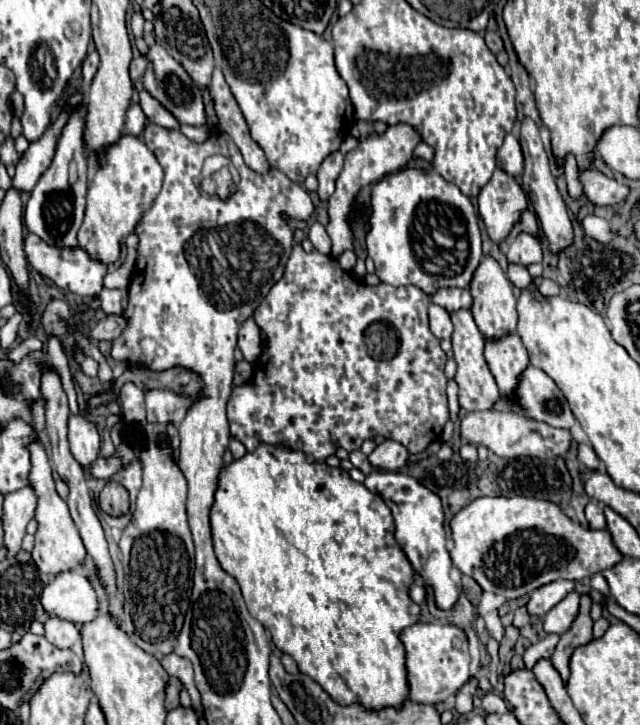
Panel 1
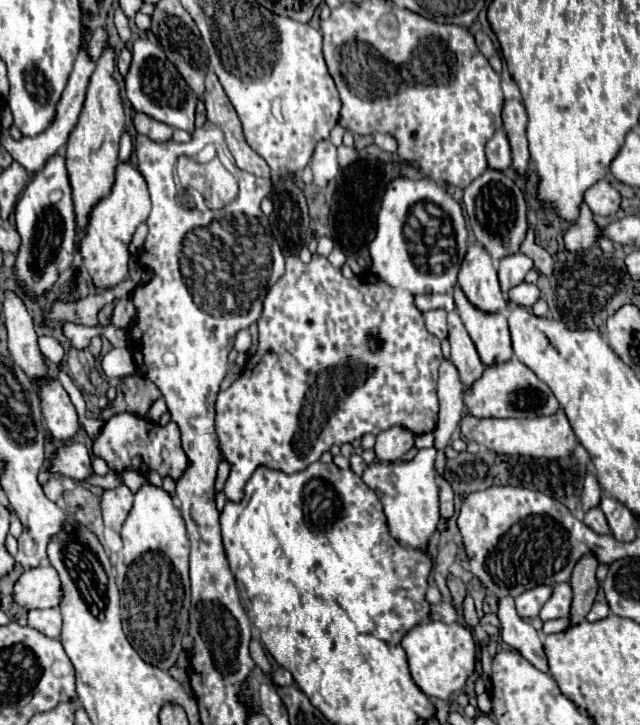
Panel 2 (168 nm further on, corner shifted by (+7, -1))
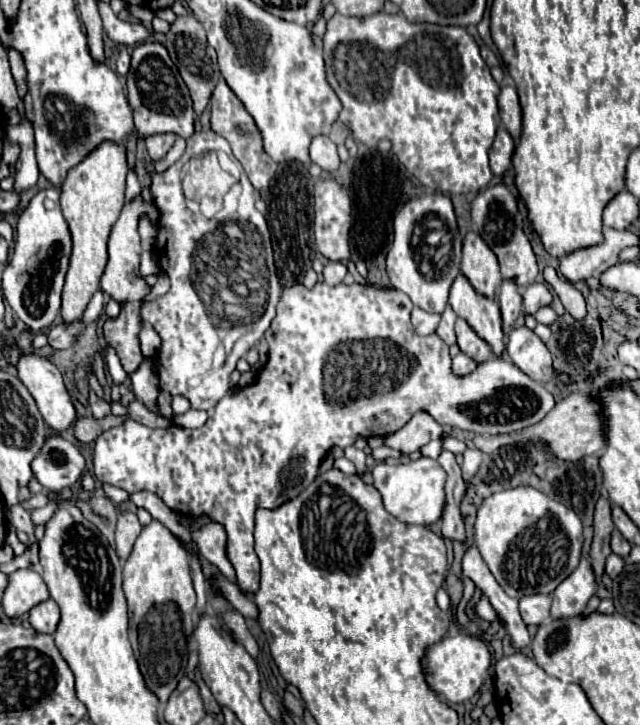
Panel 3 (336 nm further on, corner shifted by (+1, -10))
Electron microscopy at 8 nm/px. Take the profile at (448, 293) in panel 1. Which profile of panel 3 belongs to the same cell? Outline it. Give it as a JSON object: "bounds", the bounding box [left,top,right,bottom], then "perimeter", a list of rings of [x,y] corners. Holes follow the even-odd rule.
{"bounds":[412,306,440,336],"perimeter":[[[414,306],[414,310],[412,310],[412,324],[414,324],[414,328],[416,328],[416,332],[420,336],[434,334],[438,322],[440,322],[438,314],[430,314],[430,312],[424,312],[418,306]]]}

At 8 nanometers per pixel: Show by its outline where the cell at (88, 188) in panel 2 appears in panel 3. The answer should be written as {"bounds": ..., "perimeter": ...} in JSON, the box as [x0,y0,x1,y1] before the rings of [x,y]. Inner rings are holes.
{"bounds":[60,142,128,324],"perimeter":[[[104,142],[82,164],[74,166],[68,172],[64,184],[60,186],[60,206],[72,234],[72,256],[62,290],[62,308],[60,308],[64,324],[80,320],[92,294],[100,288],[100,278],[108,262],[106,242],[124,206],[126,174],[128,174],[128,164],[124,156],[124,146],[116,142]]]}

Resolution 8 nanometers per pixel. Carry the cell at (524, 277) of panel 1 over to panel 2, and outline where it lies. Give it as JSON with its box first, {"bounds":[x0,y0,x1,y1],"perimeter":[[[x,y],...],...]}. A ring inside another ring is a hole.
{"bounds":[508,283,540,307],"perimeter":[[[520,283],[508,291],[508,299],[522,307],[532,307],[538,297],[540,297],[540,289],[532,283]]]}

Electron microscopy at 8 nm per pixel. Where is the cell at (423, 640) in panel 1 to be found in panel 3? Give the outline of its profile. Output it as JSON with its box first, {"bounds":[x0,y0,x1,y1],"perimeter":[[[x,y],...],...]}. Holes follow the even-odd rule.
{"bounds":[424,634,490,704],"perimeter":[[[468,634],[446,636],[428,648],[424,658],[424,668],[426,668],[426,678],[430,686],[440,696],[444,696],[450,704],[458,704],[474,698],[474,694],[480,690],[484,682],[484,674],[490,668],[490,652],[486,644],[474,636],[468,636]]]}

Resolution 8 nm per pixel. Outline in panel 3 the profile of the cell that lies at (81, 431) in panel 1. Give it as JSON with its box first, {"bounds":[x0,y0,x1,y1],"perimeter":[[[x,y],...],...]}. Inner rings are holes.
{"bounds":[16,352,76,432],"perimeter":[[[20,352],[16,368],[18,368],[18,378],[22,380],[22,384],[28,388],[28,392],[36,400],[42,418],[52,426],[52,430],[62,432],[62,430],[70,428],[74,424],[74,420],[76,420],[76,410],[70,404],[70,396],[68,396],[68,392],[64,388],[60,370],[48,358],[38,356],[34,352]]]}

